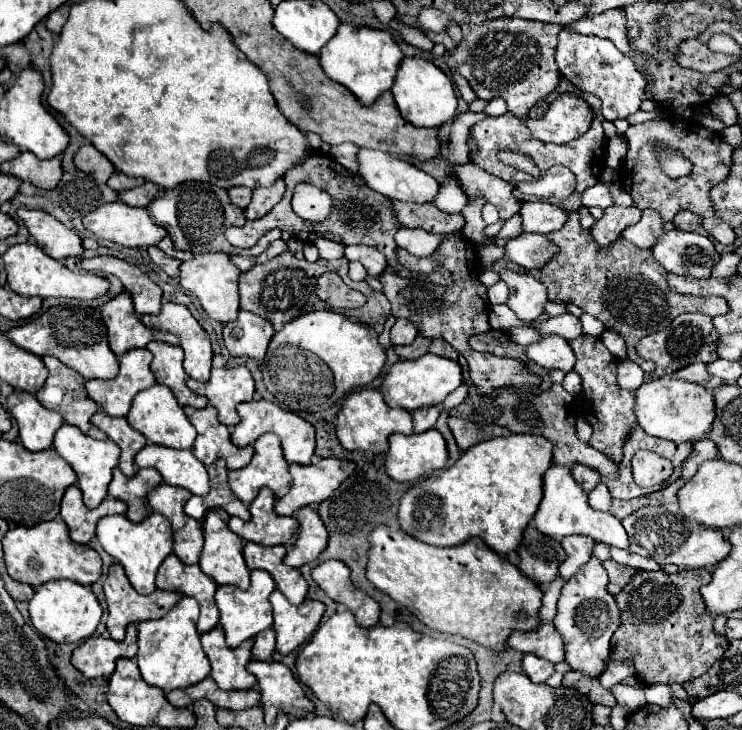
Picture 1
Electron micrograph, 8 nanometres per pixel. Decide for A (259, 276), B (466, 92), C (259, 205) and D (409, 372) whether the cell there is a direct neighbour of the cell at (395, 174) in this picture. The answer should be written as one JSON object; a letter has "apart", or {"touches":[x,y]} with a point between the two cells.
{"A":"apart","B":"apart","C":"apart","D":"apart"}

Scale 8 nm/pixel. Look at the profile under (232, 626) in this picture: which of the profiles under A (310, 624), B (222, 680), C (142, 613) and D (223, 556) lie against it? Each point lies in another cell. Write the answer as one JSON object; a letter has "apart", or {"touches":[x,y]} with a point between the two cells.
{"A":{"touches":[271,607]},"B":{"touches":[226,641]},"C":"apart","D":{"touches":[238,586]}}

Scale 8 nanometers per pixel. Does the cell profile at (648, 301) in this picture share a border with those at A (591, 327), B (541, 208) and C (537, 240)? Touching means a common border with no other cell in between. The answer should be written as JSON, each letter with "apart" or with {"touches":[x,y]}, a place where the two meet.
{"A":{"touches":[595,318]},"B":{"touches":[560,227]},"C":{"touches":[558,249]}}

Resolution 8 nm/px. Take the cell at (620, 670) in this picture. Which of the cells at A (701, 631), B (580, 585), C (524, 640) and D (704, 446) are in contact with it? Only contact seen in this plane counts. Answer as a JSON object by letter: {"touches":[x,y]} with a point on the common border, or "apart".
{"A":{"touches":[629,659]},"B":{"touches":[605,668]},"C":"apart","D":"apart"}

